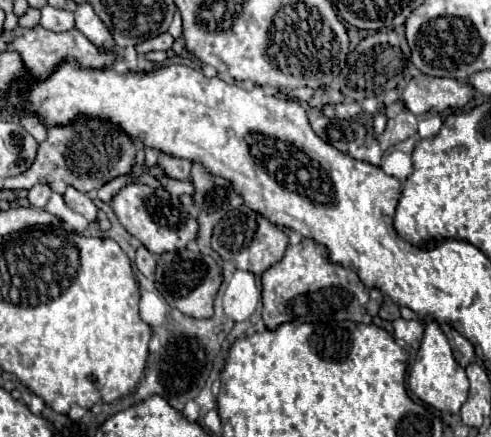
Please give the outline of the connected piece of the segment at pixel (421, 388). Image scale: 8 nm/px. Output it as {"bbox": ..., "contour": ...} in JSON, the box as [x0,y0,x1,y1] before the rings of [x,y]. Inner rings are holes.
{"bbox":[409,322,469,414],"contour":[[[437,322],[425,324],[425,336],[417,352],[417,360],[409,372],[409,388],[421,402],[447,414],[457,414],[469,396],[469,380],[465,376],[465,370],[455,362],[451,346],[445,334],[439,330]]]}

